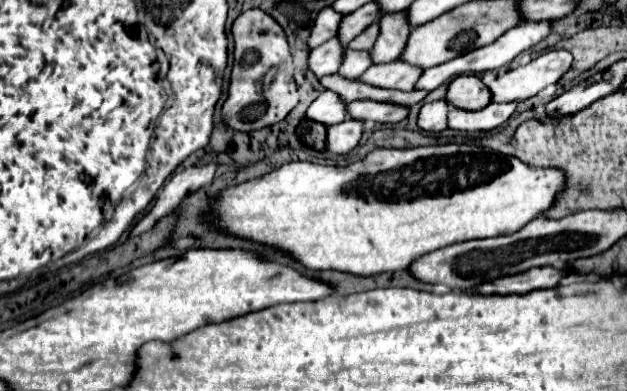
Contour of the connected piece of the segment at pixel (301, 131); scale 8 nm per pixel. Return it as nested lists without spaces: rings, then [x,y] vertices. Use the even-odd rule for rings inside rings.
[[[304,119],[304,121],[298,125],[296,133],[298,133],[298,137],[300,137],[306,145],[314,147],[316,151],[324,151],[324,149],[326,149],[326,125],[320,125],[318,121],[308,121],[308,119]]]

